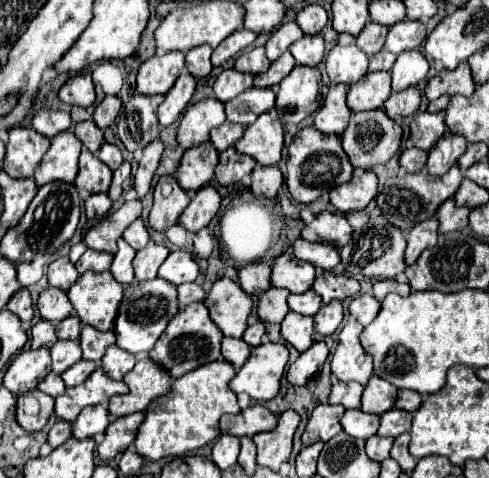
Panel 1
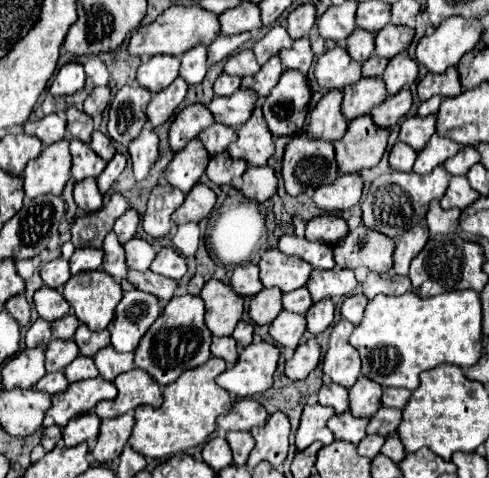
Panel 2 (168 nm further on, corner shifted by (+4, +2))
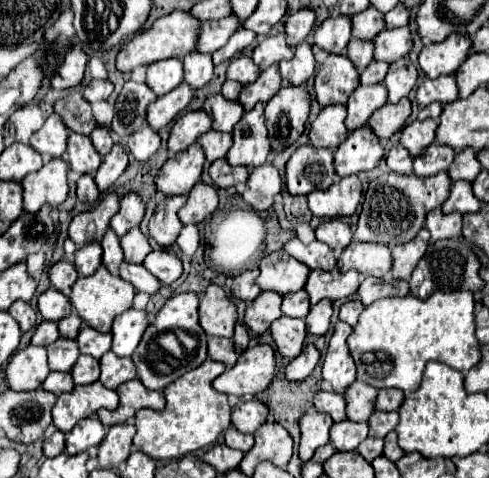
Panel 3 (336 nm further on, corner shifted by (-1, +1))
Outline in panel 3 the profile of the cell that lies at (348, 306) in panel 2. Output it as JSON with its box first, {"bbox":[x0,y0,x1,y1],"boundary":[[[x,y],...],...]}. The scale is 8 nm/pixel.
{"bbox":[340,299,364,325],"boundary":[[[352,299],[352,301],[346,301],[342,307],[340,307],[340,319],[348,325],[356,325],[358,323],[358,317],[360,313],[364,311],[364,305],[358,301],[358,299]]]}

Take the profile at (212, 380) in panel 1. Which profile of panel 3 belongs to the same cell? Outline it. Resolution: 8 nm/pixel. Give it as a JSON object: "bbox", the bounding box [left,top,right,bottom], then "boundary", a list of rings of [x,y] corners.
{"bbox":[134,359,230,459],"boundary":[[[206,359],[198,369],[184,373],[178,381],[164,389],[164,411],[142,409],[136,413],[136,437],[134,447],[146,453],[150,459],[180,459],[196,449],[202,449],[218,439],[224,429],[230,427],[230,405],[224,393],[212,389],[212,381],[224,373],[224,365]]]}

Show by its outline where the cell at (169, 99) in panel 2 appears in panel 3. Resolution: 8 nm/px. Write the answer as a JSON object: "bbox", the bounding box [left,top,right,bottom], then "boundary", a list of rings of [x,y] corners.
{"bbox":[146,83,192,131],"boundary":[[[182,83],[178,85],[174,91],[158,97],[150,107],[148,107],[148,115],[146,115],[146,121],[148,125],[158,131],[162,127],[166,127],[178,113],[182,113],[188,103],[192,99],[192,89],[190,85]]]}

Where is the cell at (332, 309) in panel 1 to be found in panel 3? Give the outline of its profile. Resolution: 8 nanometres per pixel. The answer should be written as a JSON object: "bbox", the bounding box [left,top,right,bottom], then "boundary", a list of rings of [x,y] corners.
{"bbox":[306,299,332,335],"boundary":[[[322,299],[314,307],[310,307],[310,313],[306,315],[306,331],[310,335],[324,335],[330,327],[330,317],[332,317],[332,303]]]}

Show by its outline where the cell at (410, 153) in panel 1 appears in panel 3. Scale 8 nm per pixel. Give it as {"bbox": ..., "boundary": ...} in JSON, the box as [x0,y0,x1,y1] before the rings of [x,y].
{"bbox":[386,145,412,175],"boundary":[[[396,145],[396,147],[392,147],[392,149],[388,151],[386,163],[388,163],[388,167],[390,167],[394,173],[412,175],[412,157],[410,157],[410,153],[408,153],[402,145]]]}

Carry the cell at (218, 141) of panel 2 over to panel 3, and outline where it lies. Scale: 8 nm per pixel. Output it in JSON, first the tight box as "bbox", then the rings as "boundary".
{"bbox":[198,131,232,163],"boundary":[[[208,131],[202,137],[198,137],[198,143],[202,145],[206,153],[206,161],[212,163],[220,157],[226,157],[226,153],[232,147],[232,135],[230,133],[218,133],[218,131]]]}

